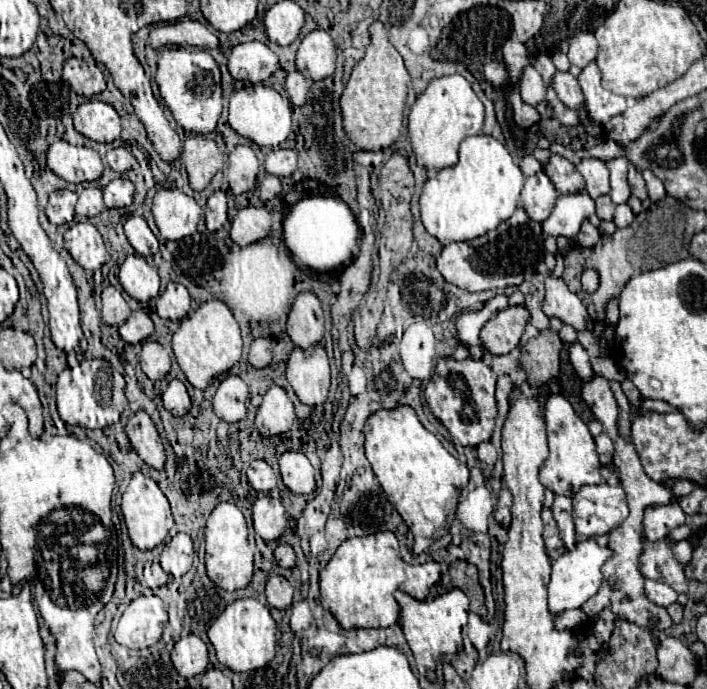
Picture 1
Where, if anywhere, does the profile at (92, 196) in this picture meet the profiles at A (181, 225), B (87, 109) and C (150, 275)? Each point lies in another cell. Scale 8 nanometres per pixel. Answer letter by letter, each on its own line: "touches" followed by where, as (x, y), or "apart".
A: apart
B: apart
C: apart

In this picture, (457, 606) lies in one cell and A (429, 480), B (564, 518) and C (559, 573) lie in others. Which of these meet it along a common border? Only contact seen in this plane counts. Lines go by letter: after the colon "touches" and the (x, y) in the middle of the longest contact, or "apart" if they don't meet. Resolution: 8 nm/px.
A: apart
B: apart
C: apart

